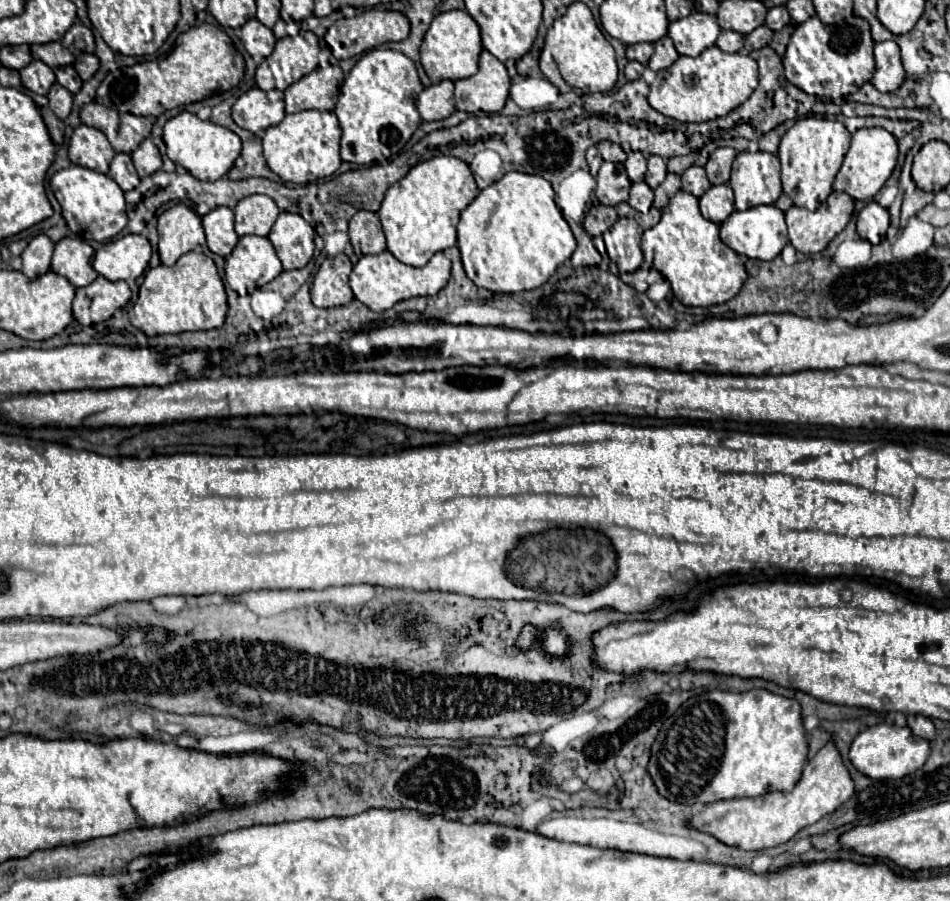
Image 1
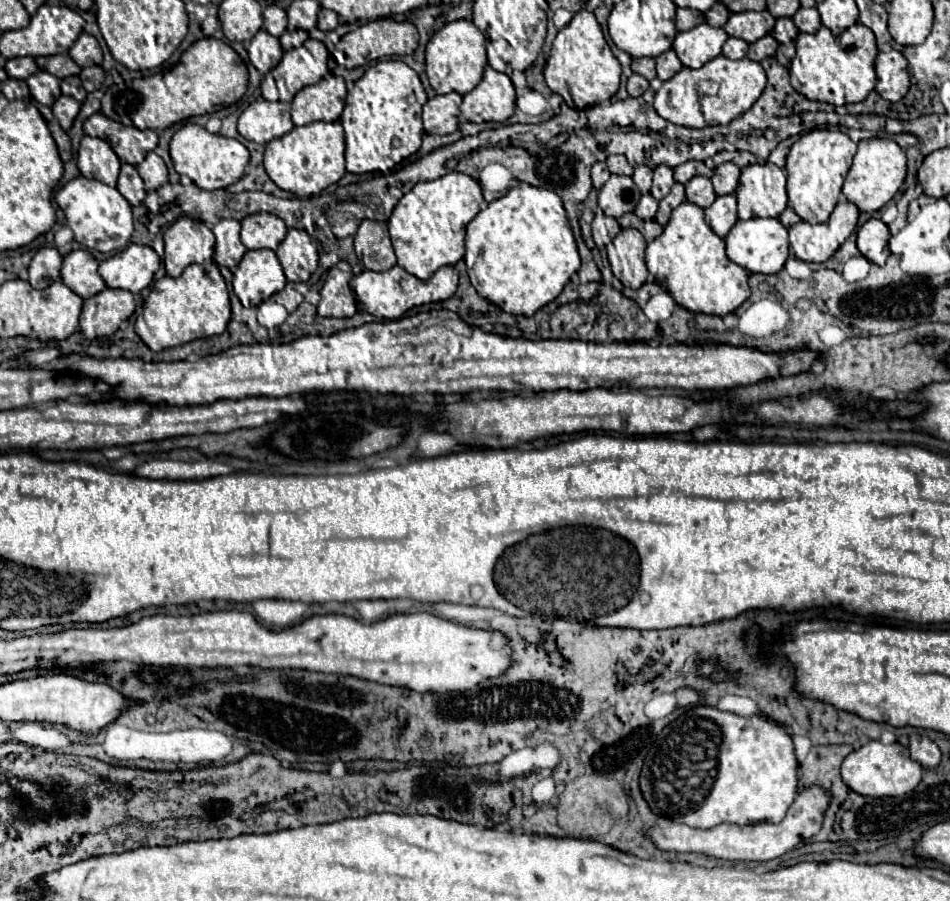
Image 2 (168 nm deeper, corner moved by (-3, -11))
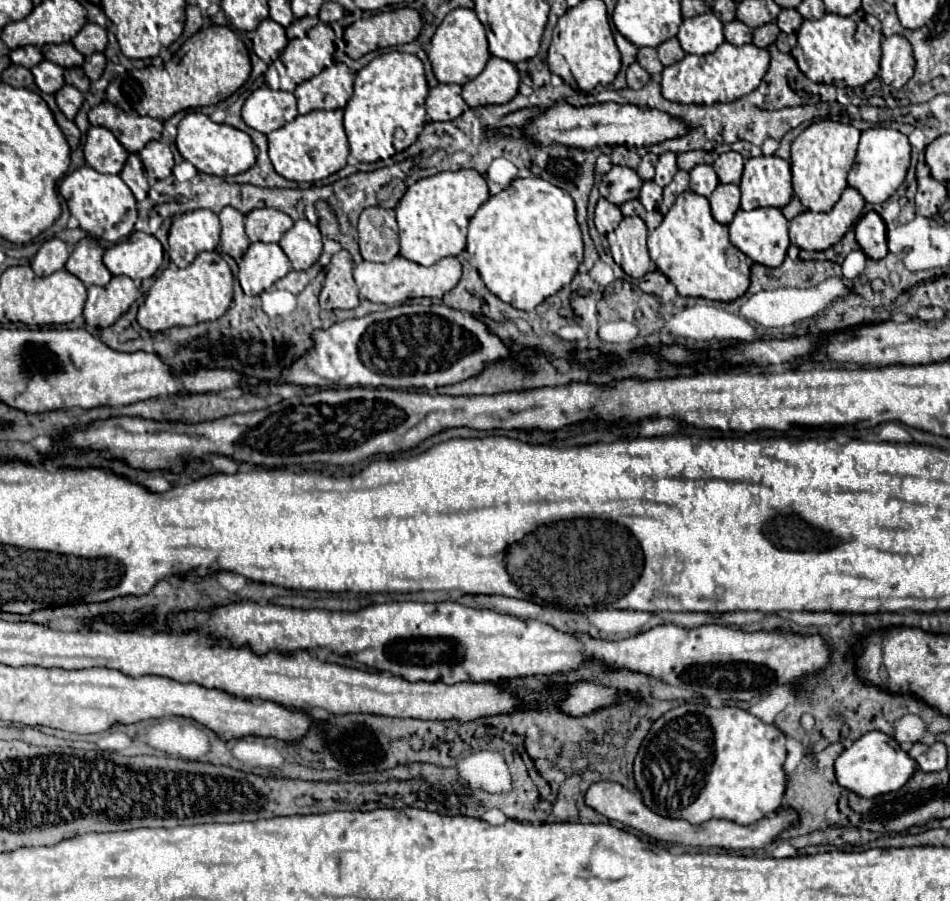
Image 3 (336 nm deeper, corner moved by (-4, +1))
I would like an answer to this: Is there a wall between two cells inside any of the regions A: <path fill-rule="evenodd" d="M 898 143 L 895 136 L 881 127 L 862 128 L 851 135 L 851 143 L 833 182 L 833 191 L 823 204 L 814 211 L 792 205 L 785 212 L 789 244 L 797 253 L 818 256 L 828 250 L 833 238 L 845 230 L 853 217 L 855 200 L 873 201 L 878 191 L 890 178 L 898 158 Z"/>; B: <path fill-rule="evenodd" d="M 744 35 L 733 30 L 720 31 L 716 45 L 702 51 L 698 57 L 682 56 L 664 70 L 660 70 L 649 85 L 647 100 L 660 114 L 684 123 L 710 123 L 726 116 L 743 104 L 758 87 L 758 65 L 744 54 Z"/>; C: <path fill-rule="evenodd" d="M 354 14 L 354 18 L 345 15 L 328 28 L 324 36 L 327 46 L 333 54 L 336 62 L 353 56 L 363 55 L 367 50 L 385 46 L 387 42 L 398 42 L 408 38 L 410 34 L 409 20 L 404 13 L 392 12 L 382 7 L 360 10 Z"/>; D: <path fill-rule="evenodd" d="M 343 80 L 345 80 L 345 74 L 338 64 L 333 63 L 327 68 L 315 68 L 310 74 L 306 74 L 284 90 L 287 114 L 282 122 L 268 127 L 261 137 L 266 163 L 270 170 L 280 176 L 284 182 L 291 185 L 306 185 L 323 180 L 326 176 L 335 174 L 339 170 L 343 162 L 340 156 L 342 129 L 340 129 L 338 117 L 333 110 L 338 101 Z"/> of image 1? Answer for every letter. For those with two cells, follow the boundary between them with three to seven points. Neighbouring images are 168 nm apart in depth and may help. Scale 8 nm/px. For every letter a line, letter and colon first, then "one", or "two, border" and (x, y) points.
A: two, border (833, 191), (844, 191), (854, 201)
B: two, border (715, 46), (717, 45), (727, 52), (742, 52)
C: one
D: two, border (332, 111), (306, 109), (287, 113)

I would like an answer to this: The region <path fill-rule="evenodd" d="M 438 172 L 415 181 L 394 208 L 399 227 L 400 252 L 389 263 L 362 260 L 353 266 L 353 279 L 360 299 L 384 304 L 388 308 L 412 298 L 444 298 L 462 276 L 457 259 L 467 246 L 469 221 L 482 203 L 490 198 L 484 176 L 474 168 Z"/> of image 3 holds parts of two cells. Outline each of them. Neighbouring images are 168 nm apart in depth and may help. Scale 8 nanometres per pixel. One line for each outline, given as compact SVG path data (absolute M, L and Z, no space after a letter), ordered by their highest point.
M462 167L419 179L400 198L393 211L399 227L399 254L405 259L428 267L465 250L469 221L491 194L484 176L474 168Z
M398 254L389 263L374 263L362 260L353 266L353 279L358 286L360 299L384 304L388 308L404 304L412 298L444 298L447 291L456 287L462 276L462 266L457 256L440 259L432 266L425 267L409 261Z

